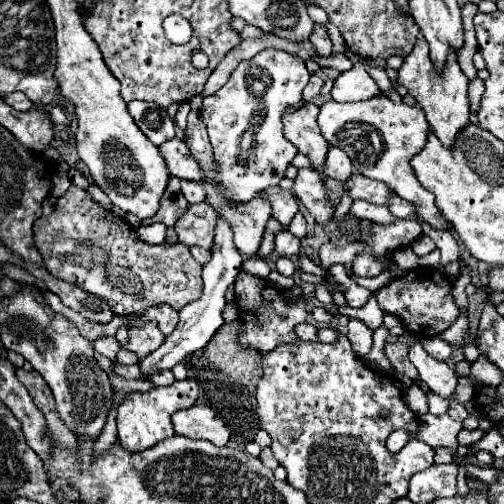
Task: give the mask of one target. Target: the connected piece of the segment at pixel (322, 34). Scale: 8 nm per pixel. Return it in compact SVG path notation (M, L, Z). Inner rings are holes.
M314 24L314 30L312 30L312 36L310 36L310 42L318 48L320 56L330 56L332 42L330 42L330 38L328 38L328 30L326 30L326 26L322 26L322 24Z

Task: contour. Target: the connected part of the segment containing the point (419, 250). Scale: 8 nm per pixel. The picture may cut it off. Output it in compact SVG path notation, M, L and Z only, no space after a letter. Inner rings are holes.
M420 236L420 238L412 244L412 250L414 250L416 256L426 256L426 254L430 254L432 250L436 250L436 244L434 244L434 240L430 240L428 236Z

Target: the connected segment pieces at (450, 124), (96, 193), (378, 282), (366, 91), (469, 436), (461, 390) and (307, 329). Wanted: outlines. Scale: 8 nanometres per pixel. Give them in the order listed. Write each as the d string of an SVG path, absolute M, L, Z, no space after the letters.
M422 38L416 42L414 50L404 58L404 64L400 66L400 70L396 74L398 74L396 82L402 84L410 96L414 96L418 106L424 110L432 132L442 140L442 144L446 148L454 146L456 134L460 130L464 130L468 126L468 122L478 124L477 115L468 110L468 78L462 74L458 62L456 62L456 54L450 56L450 64L446 64L446 72L442 76L438 76L434 72L434 64L430 64L429 45Z
M90 184L88 186L88 194L92 196L92 200L96 202L96 204L100 204L102 208L106 208L106 210L110 210L112 208L112 204L110 204L110 200L108 200L108 196L96 186L96 184Z
M385 270L382 274L373 279L358 276L353 276L353 278L358 285L367 288L371 292L375 292L391 281L392 273L389 270Z
M354 64L352 70L342 72L334 80L334 88L332 88L332 98L338 102L360 102L382 94L384 92L370 78L364 64Z
M462 430L462 432L458 434L458 442L464 444L464 446L470 446L470 444L478 442L484 434L486 434L484 430Z
M458 377L455 398L459 403L465 404L474 395L475 387L469 377Z
M300 324L298 326L298 338L300 340L308 340L308 342L318 340L318 328L312 326L312 324Z

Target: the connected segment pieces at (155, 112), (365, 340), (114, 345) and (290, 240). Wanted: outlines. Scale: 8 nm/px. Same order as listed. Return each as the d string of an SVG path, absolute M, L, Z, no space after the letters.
M136 100L128 104L128 112L132 114L138 128L146 134L146 138L150 138L154 146L162 146L166 140L174 138L176 126L168 118L166 110L158 108L158 104Z
M356 318L350 320L348 324L348 340L352 344L352 350L356 356L366 356L372 348L372 332L368 330L368 326Z
M102 336L102 338L94 340L94 350L100 352L100 354L104 354L106 358L114 360L116 354L118 354L118 350L120 350L120 344L118 344L118 340L114 336Z
M282 230L282 232L278 232L278 234L274 236L274 244L276 244L278 256L296 258L296 256L300 254L300 240L298 240L294 234L286 232L286 230Z

